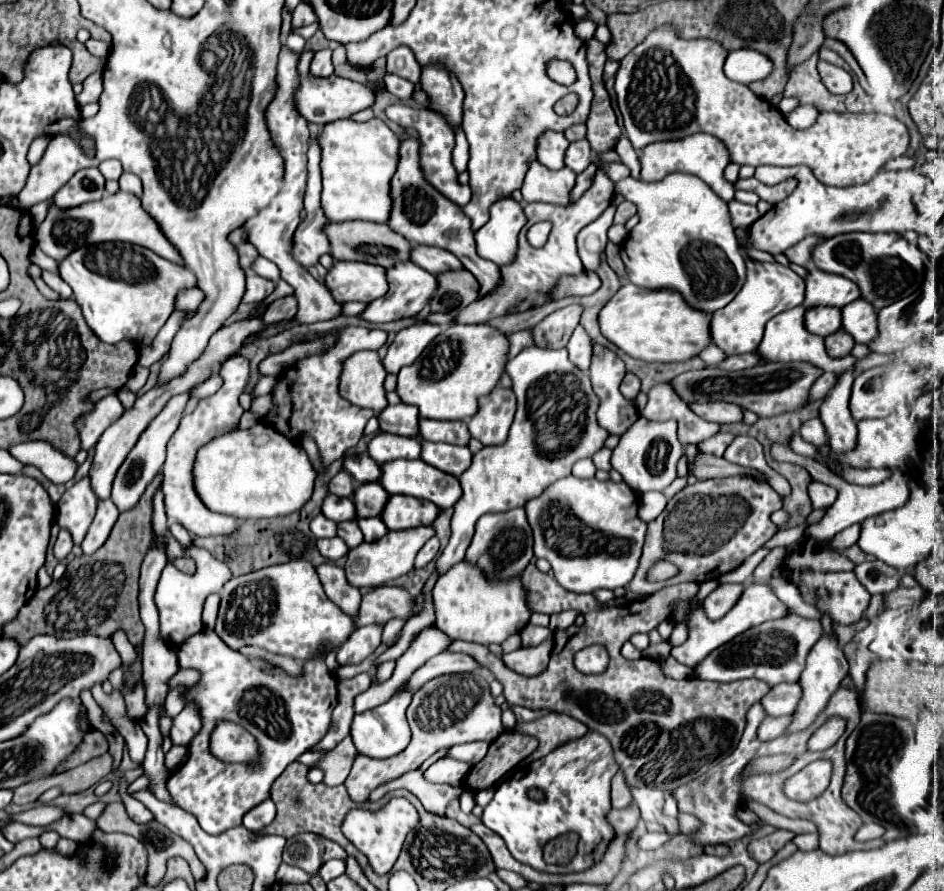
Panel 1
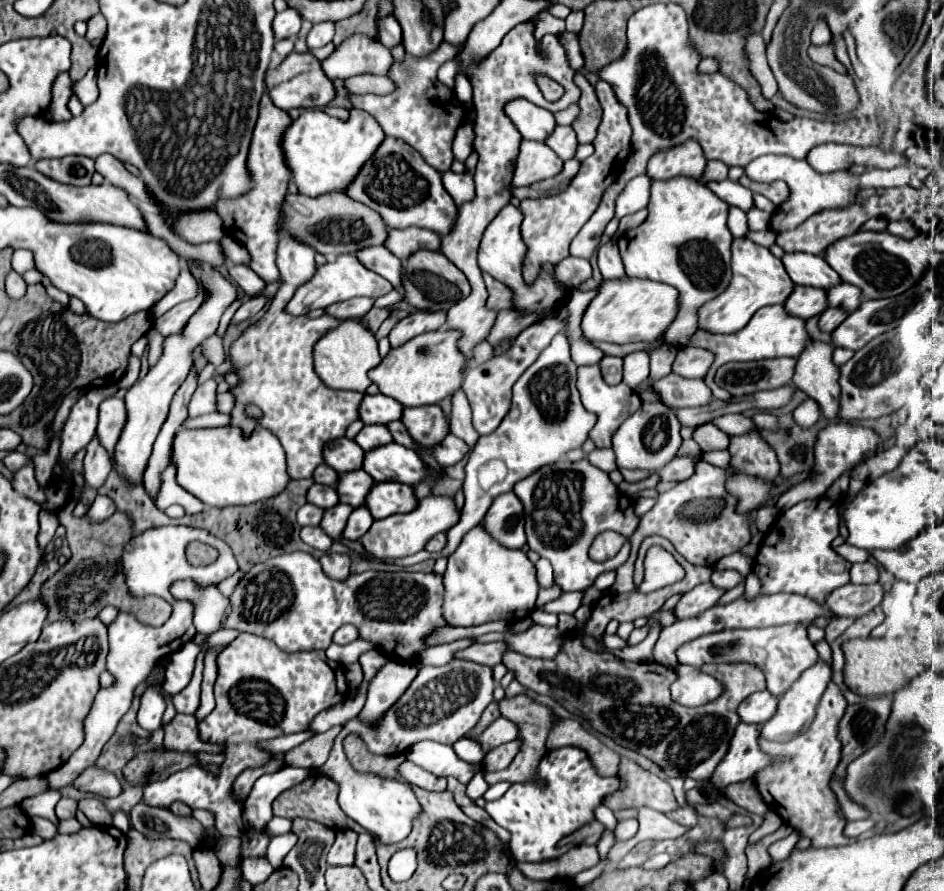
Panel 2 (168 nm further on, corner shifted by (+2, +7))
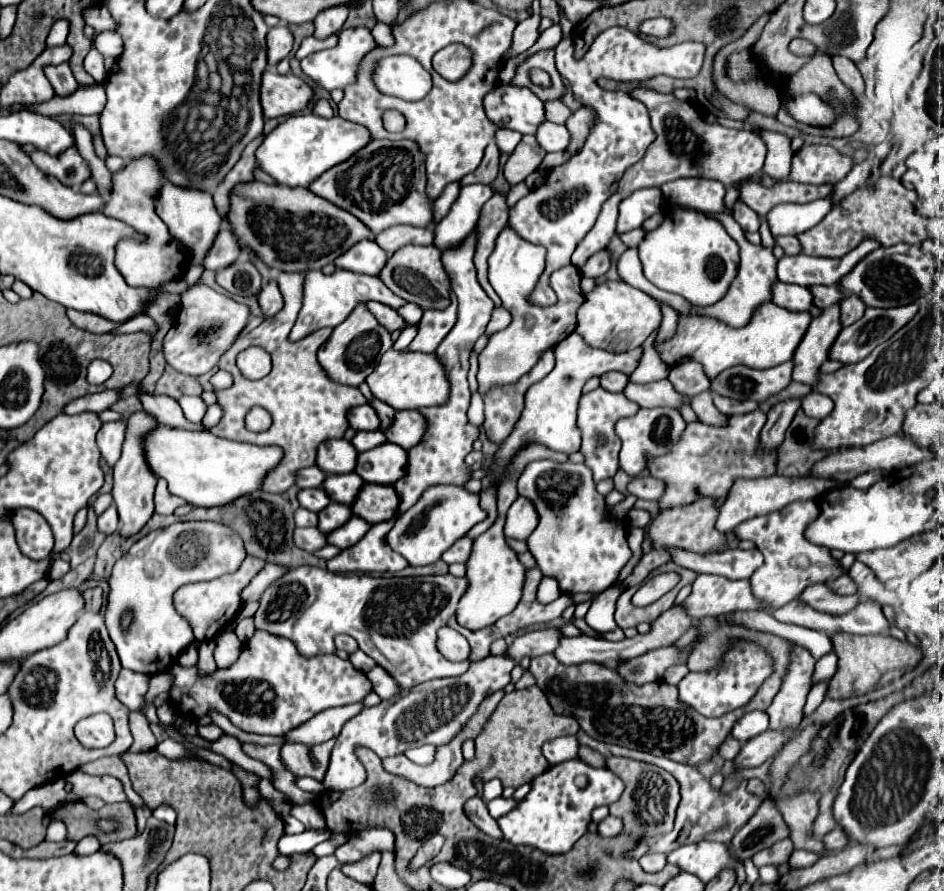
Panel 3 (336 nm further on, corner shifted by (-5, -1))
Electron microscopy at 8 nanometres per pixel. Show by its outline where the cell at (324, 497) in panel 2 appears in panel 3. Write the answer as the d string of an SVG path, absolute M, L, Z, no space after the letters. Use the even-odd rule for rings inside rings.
M309 488L309 490L299 490L297 500L301 508L307 508L311 512L319 512L319 508L325 508L331 500L327 500L327 494L323 488Z

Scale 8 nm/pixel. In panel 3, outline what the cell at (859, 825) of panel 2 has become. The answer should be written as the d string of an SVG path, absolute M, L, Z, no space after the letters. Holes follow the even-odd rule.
M835 828L833 832L827 832L827 834L821 838L821 842L823 842L823 848L825 848L827 852L833 852L833 850L843 850L849 840L847 840L845 832L841 832L841 828Z

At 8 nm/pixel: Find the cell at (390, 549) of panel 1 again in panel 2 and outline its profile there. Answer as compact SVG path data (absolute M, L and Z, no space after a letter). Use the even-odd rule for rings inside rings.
M426 496L420 500L420 508L416 512L388 516L384 520L376 520L372 528L360 538L366 554L374 560L396 560L404 556L412 556L424 548L424 544L438 532L446 532L458 522L458 510L454 508L454 500L446 496Z

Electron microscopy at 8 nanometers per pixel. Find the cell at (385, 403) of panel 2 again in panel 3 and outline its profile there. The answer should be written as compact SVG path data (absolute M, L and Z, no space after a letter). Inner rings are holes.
M369 404L363 406L355 406L347 412L347 420L349 426L353 430L377 430L379 428L379 418L375 416L375 410Z

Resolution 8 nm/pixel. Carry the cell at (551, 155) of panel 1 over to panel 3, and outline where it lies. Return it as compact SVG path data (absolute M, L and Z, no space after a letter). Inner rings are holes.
M499 84L485 96L485 112L501 128L521 134L535 134L539 122L545 120L543 102L529 90L515 84Z

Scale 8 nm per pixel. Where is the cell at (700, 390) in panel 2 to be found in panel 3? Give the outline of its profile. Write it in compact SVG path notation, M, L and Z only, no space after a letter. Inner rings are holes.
M659 380L659 382L649 382L649 384L629 382L623 394L635 404L639 404L641 408L657 408L657 406L679 408L683 402L689 402L689 398L679 396L679 392L671 388L669 380Z

